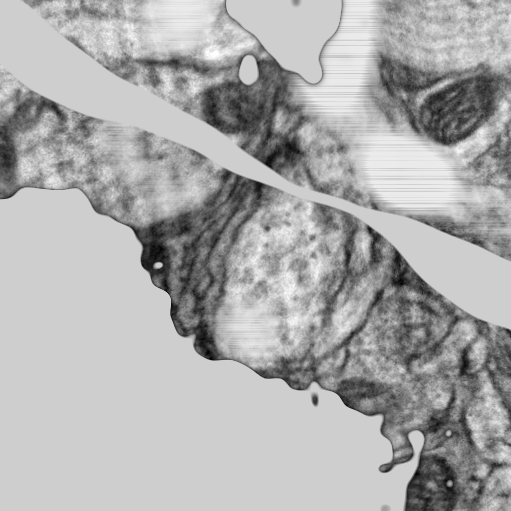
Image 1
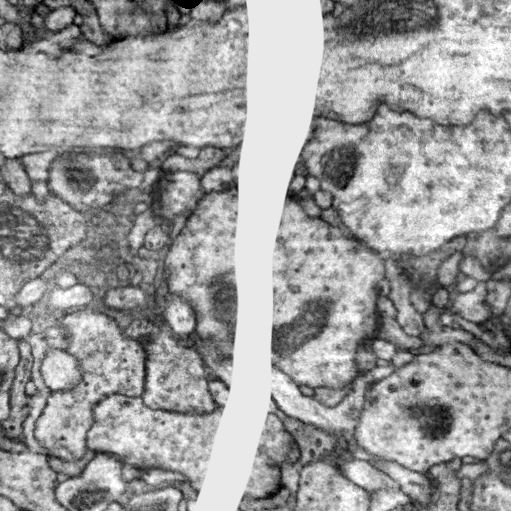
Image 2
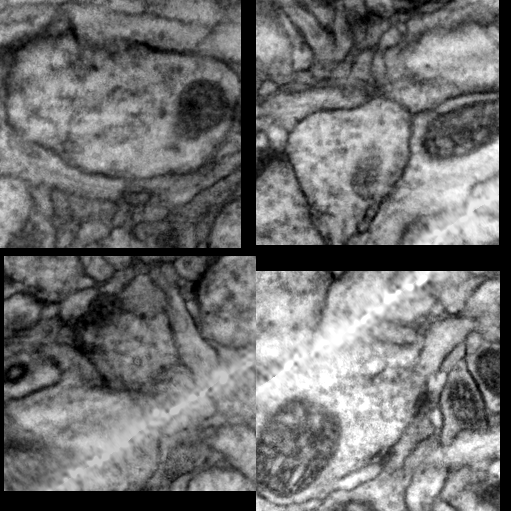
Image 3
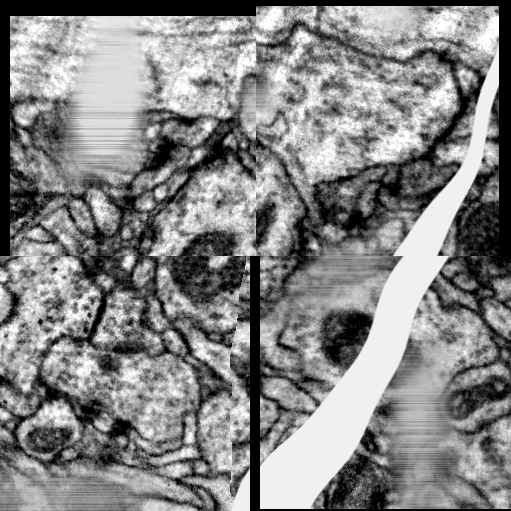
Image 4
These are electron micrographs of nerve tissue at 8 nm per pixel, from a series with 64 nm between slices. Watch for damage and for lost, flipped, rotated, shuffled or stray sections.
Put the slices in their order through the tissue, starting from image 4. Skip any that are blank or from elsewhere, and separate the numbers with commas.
4, 2, 1, 3

